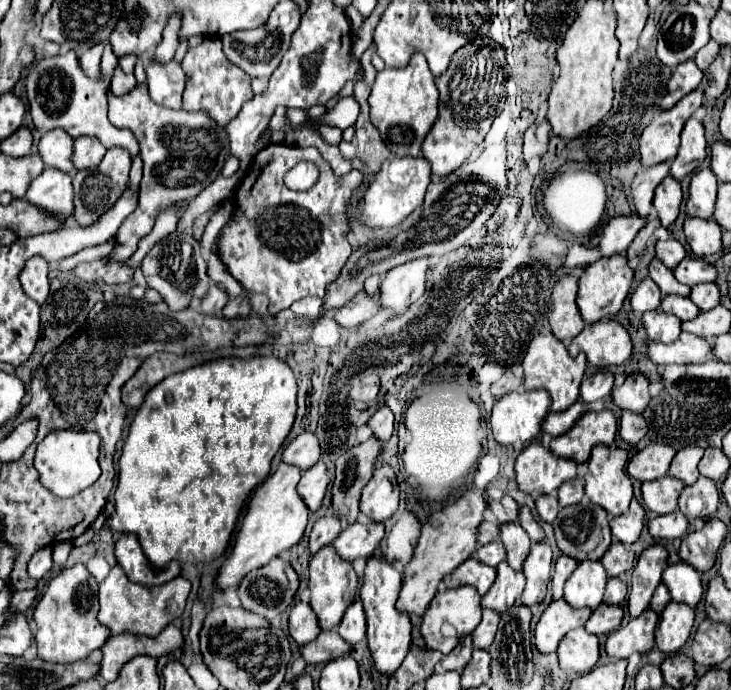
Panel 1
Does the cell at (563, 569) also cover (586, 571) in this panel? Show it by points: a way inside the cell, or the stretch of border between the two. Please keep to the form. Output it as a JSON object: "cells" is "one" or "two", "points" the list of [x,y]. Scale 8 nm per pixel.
{"cells":"two","points":[[563,598],[564,585],[566,584],[568,577],[570,577],[570,575],[572,575],[572,573],[576,570],[578,562]]}

